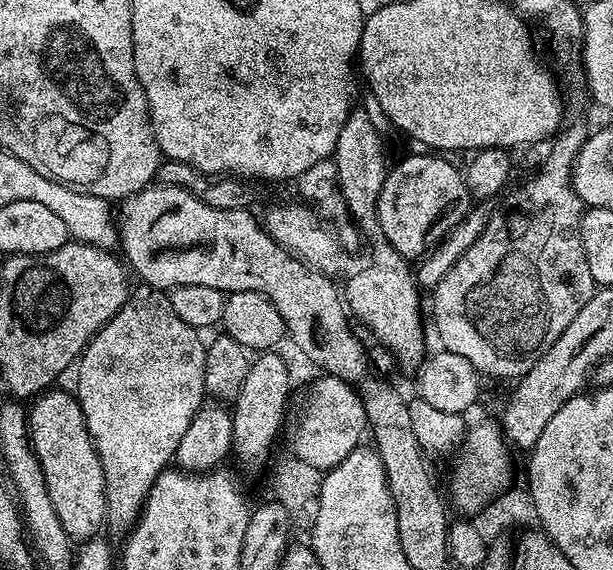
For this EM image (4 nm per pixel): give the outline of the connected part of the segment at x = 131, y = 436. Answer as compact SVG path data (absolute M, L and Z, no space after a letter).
M139 286L139 289L132 291L127 300L117 310L117 314L108 323L99 329L98 333L91 337L87 347L83 349L83 355L77 361L79 368L79 381L73 387L74 395L77 397L81 410L85 414L87 429L91 435L92 442L95 443L97 454L101 458L101 470L105 474L105 486L107 487L107 523L108 529L113 529L120 534L130 531L132 525L136 523L139 514L143 509L143 504L151 492L153 482L162 472L168 471L169 465L174 461L177 446L181 446L181 438L185 438L185 430L189 430L189 424L197 414L197 410L202 408L205 403L205 354L207 353L207 344L202 340L200 329L189 326L189 322L181 322L177 318L171 305L170 295L165 294L162 288L149 288Z

